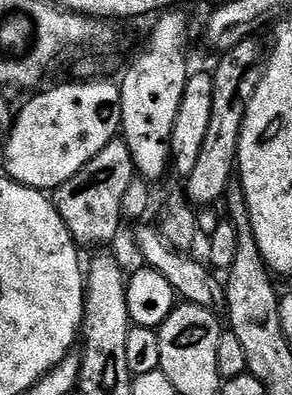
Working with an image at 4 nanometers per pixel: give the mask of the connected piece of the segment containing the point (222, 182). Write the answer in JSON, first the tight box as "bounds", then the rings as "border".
{"bounds":[185,41,257,208],"border":[[[245,41],[236,44],[236,48],[225,51],[219,58],[222,59],[219,60],[218,67],[213,67],[212,70],[214,76],[212,124],[208,128],[204,148],[196,156],[195,162],[198,163],[195,164],[194,171],[192,171],[193,166],[189,171],[190,179],[186,182],[187,191],[185,190],[187,195],[194,194],[193,201],[202,208],[218,204],[214,202],[220,201],[230,190],[232,172],[236,164],[236,159],[233,158],[234,144],[237,142],[238,122],[241,122],[242,108],[245,105],[240,93],[247,79],[247,72],[250,71],[251,66],[257,64],[253,54],[253,45]]]}

